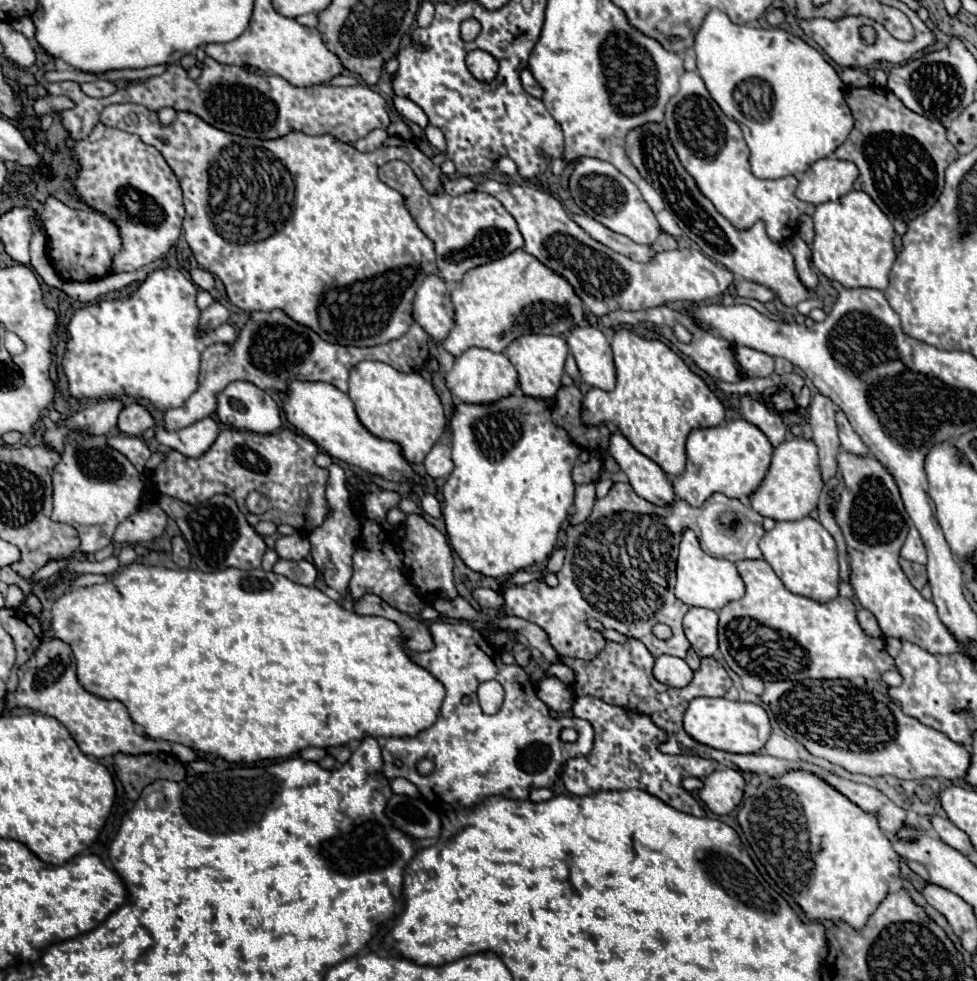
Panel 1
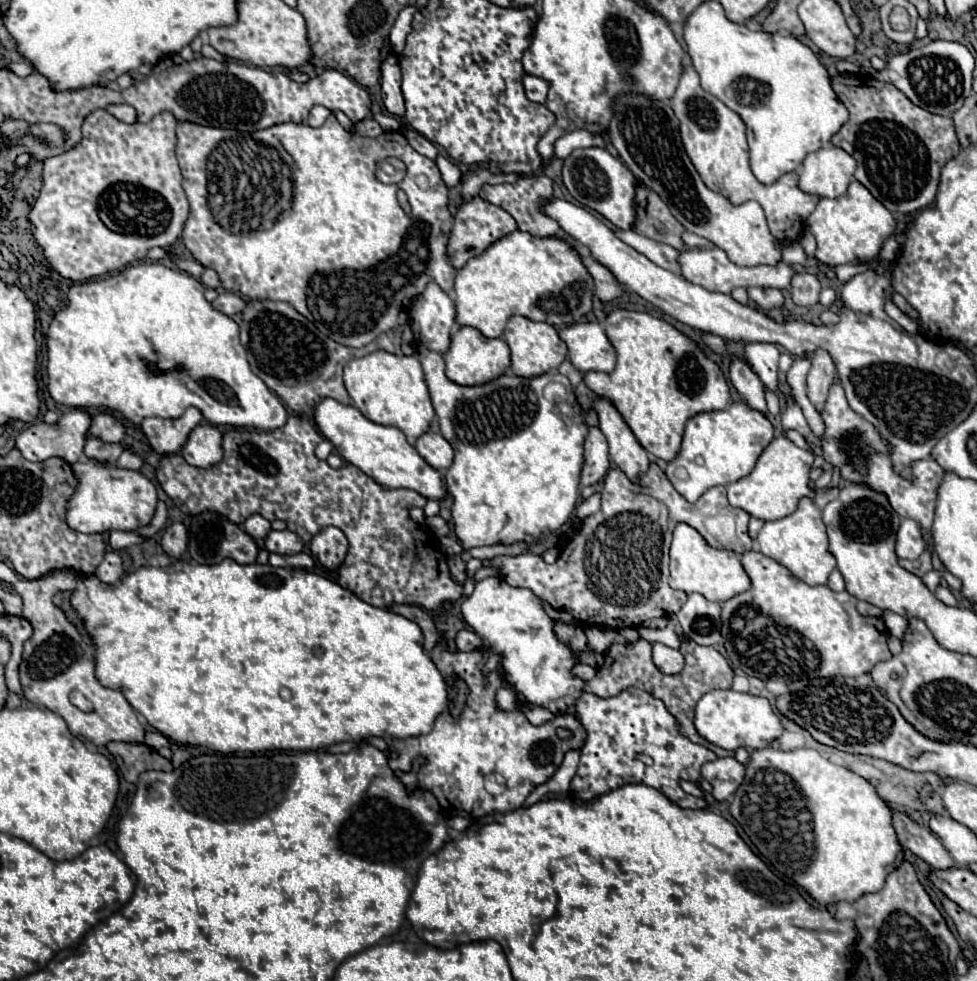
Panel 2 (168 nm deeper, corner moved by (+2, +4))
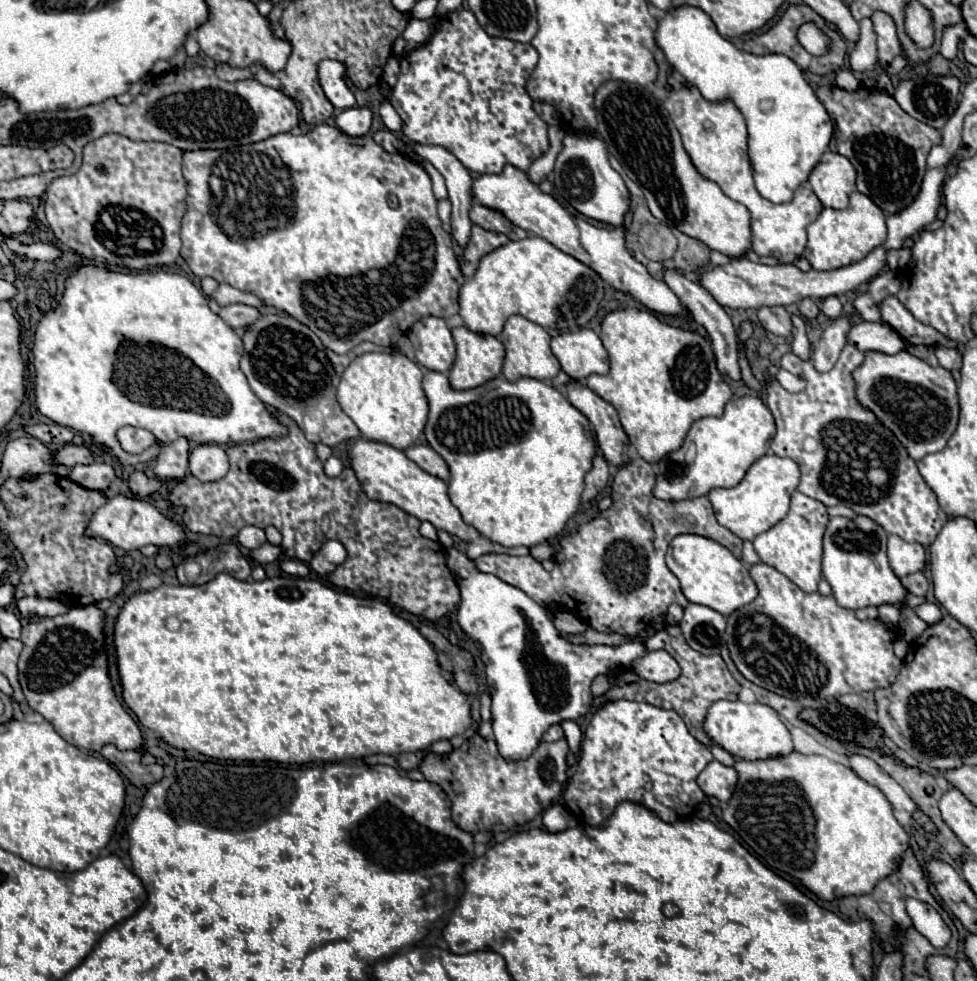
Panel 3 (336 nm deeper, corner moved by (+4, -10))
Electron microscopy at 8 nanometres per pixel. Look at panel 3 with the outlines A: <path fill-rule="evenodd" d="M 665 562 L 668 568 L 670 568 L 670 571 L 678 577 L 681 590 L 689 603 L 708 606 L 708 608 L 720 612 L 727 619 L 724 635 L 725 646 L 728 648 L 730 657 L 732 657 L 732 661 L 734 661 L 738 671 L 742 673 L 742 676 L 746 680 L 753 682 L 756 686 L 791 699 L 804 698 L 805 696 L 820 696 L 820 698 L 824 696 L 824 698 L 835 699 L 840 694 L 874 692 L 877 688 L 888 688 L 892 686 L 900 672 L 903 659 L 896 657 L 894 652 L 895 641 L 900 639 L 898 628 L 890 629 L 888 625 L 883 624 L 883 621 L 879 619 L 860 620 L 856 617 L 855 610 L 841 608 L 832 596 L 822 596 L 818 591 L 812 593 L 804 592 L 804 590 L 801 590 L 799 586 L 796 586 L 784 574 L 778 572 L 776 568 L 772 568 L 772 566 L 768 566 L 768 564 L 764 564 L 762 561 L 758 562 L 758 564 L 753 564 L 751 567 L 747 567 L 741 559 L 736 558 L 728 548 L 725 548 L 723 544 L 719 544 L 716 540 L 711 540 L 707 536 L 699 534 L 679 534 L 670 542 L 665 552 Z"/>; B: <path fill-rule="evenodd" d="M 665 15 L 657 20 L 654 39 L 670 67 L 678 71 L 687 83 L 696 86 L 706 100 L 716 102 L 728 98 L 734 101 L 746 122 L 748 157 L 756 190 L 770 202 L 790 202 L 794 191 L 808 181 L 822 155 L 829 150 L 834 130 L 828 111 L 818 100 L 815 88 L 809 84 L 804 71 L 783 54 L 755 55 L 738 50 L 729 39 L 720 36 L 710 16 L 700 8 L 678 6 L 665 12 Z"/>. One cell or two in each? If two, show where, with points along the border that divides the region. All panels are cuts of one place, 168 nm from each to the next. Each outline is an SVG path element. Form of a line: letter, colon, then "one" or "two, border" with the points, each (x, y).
A: two, border (749, 567), (748, 571), (757, 588), (757, 595), (725, 617)
B: one

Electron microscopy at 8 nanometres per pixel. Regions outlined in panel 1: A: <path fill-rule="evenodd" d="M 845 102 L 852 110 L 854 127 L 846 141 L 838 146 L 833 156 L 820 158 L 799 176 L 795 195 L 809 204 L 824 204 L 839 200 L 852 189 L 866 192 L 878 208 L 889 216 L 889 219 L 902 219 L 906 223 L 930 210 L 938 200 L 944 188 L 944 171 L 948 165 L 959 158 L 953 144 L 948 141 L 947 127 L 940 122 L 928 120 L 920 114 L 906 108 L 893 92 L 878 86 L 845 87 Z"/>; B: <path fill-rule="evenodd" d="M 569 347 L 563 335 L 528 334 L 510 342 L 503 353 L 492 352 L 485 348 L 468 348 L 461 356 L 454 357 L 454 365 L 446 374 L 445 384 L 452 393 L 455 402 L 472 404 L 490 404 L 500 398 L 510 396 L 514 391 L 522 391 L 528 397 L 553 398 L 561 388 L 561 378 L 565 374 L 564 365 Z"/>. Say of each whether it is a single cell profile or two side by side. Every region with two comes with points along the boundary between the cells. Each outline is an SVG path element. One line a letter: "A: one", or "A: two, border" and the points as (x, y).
A: two, border (833, 156), (847, 159), (856, 166), (858, 175), (853, 181), (853, 188)
B: two, border (503, 353), (516, 370), (518, 389)

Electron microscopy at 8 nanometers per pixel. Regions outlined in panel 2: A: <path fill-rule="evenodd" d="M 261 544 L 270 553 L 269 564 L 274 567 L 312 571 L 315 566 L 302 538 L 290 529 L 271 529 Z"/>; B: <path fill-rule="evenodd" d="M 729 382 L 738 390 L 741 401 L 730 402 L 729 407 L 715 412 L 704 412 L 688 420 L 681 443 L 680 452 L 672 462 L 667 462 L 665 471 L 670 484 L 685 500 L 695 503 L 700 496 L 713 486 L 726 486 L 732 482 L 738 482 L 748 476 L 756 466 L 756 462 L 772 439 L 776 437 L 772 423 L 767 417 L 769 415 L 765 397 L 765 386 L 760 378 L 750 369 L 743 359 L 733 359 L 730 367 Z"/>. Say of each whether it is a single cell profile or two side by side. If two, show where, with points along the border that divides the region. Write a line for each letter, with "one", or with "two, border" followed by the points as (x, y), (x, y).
A: two, border (307, 549), (290, 554), (270, 553)
B: two, border (741, 401), (750, 408), (767, 415)

